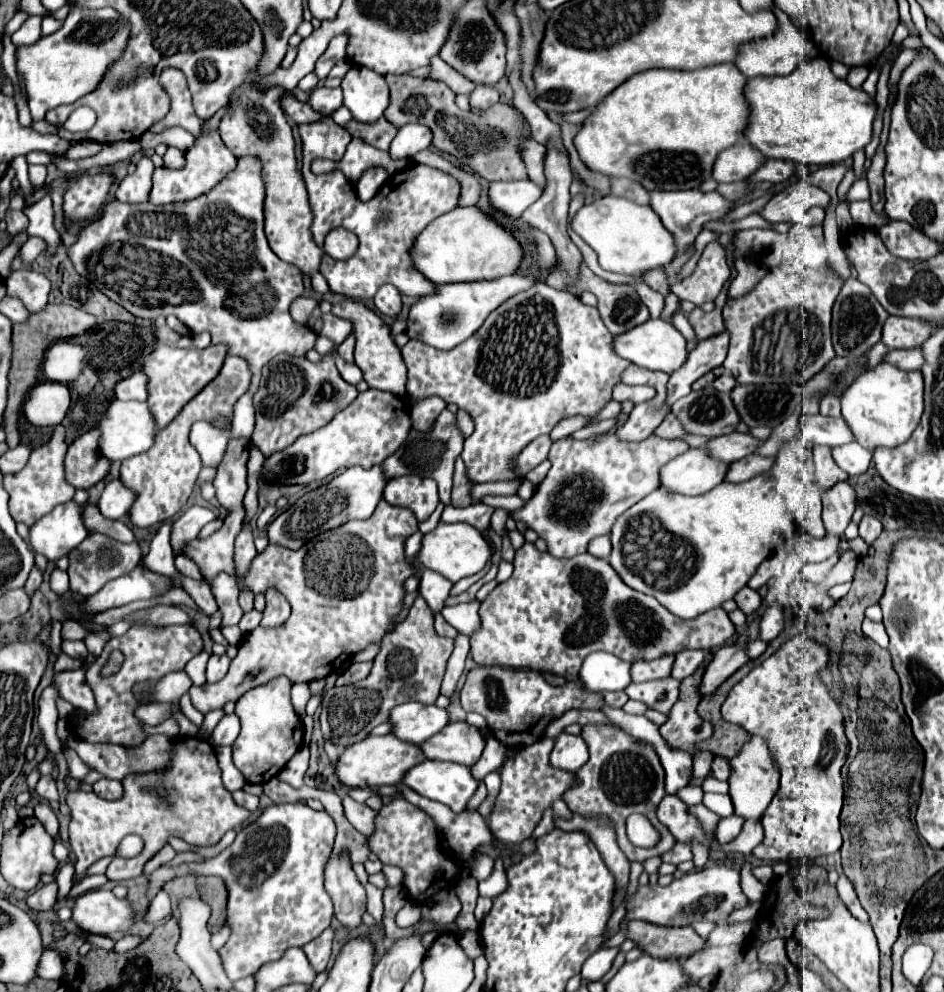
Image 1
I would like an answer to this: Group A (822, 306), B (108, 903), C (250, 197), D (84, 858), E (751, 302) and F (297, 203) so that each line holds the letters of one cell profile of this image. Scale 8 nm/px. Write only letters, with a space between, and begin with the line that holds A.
A E
B
C
D
F

